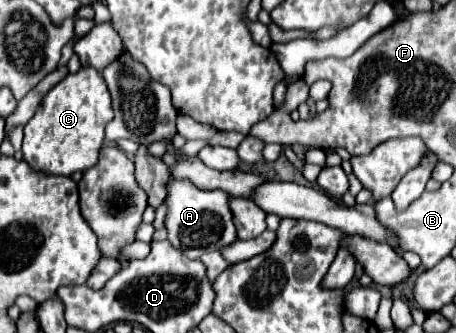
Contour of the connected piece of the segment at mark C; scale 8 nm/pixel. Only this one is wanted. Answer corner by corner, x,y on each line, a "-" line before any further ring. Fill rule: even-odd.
89,66
77,74
67,74
49,94
43,98
43,106
25,124
23,160
33,172
63,174
85,172
95,166
99,150
105,138
105,124
113,118
111,96
101,74

